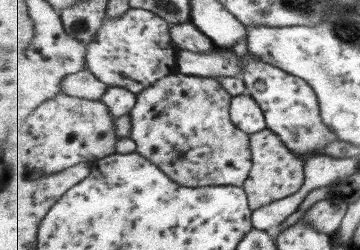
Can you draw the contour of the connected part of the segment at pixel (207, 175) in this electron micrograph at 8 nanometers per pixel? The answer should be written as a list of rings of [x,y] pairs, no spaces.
[[[173,73],[157,83],[143,90],[137,96],[136,105],[133,107],[131,112],[131,138],[137,144],[136,151],[142,154],[147,160],[151,161],[153,164],[162,168],[175,182],[182,185],[187,185],[191,188],[197,187],[214,187],[223,185],[235,185],[243,187],[247,179],[250,178],[251,169],[254,167],[254,156],[252,155],[252,148],[250,143],[250,133],[245,132],[240,129],[238,125],[234,123],[231,118],[231,103],[233,101],[233,96],[223,88],[223,84],[219,79],[215,77],[202,77],[185,75],[181,73]]]

